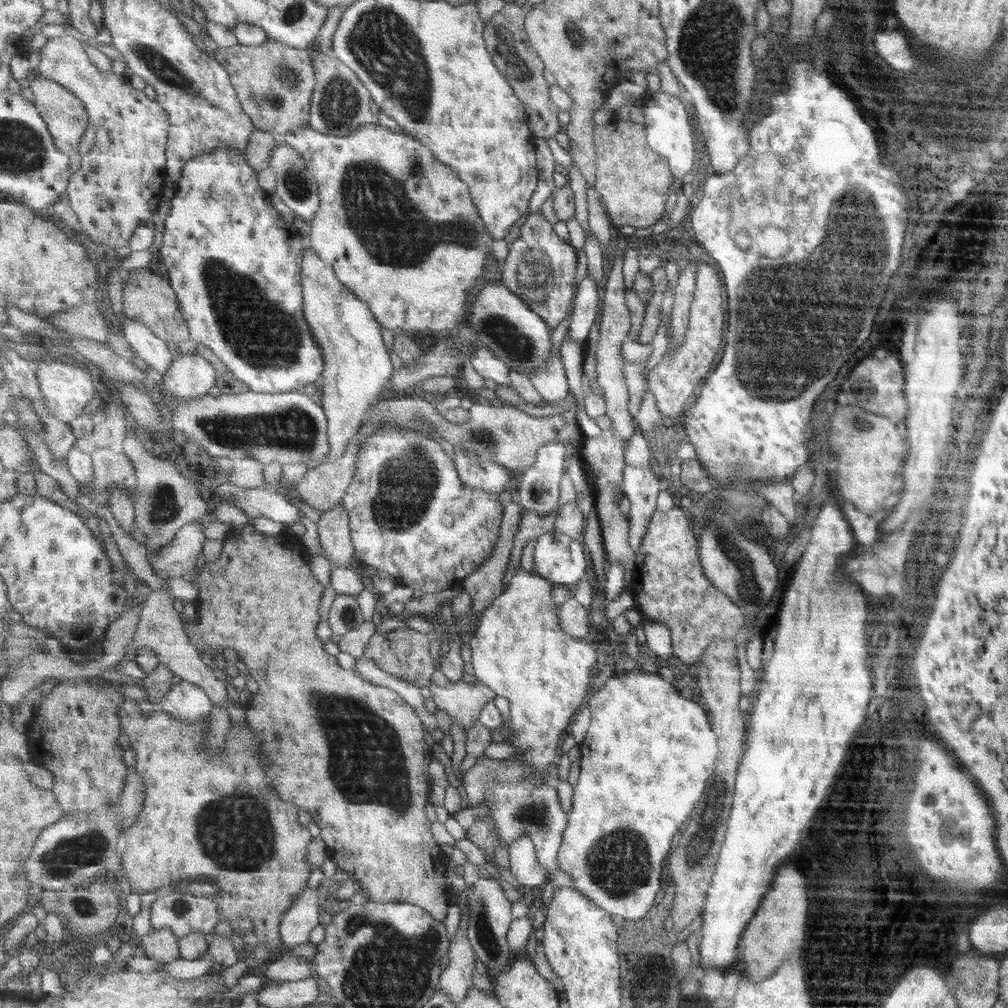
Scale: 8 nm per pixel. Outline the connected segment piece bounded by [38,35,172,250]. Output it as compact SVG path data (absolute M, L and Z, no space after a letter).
M73 35L52 38L40 52L41 64L38 72L48 80L66 86L86 103L91 124L97 129L98 137L93 150L82 157L82 168L72 175L68 195L73 209L80 217L82 231L87 237L103 242L101 249L102 246L109 246L116 250L130 246L130 240L136 234L136 230L142 224L152 222L156 210L162 204L166 176L169 176L167 152L171 138L171 115L160 101L150 100L144 90L134 88L126 73L120 76L112 70L99 70L90 60L84 45Z

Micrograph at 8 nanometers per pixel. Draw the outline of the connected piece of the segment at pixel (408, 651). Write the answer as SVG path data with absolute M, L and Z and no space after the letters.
M410 626L396 628L388 633L377 633L370 641L366 655L375 660L386 672L423 688L430 687L433 676L438 671L438 659L434 659L430 652L430 640L428 634L422 633Z

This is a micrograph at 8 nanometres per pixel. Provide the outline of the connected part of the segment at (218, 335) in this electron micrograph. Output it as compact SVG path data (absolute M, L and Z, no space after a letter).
M222 150L200 156L192 162L188 162L182 170L183 178L176 187L176 195L171 204L171 213L165 221L163 232L163 247L160 250L162 260L167 267L166 273L171 279L172 286L179 294L181 308L184 316L187 317L191 327L193 339L207 345L222 360L228 370L235 372L235 375L243 380L254 392L265 392L276 394L279 392L294 392L301 390L308 384L314 384L324 371L327 370L327 359L324 356L322 344L319 344L318 336L315 336L314 329L308 322L305 312L305 288L303 283L303 268L305 250L307 249L307 237L303 235L295 225L289 225L276 206L272 204L270 193L261 183L260 172L250 166L242 150Z

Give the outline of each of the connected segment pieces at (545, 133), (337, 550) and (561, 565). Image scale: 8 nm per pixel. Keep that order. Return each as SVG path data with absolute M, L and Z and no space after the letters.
M509 2L504 11L492 17L485 28L485 40L495 64L503 72L519 98L527 107L532 132L540 138L554 138L564 127L560 124L560 108L550 96L550 82L544 78L547 65L532 45L527 32L527 12L516 2Z
M343 504L323 513L317 525L324 557L330 560L333 567L351 568L358 562L351 517Z
M557 532L543 534L538 538L535 546L532 572L550 580L555 586L566 585L574 588L580 580L586 579L586 568L590 565L589 559L586 547L570 536Z

